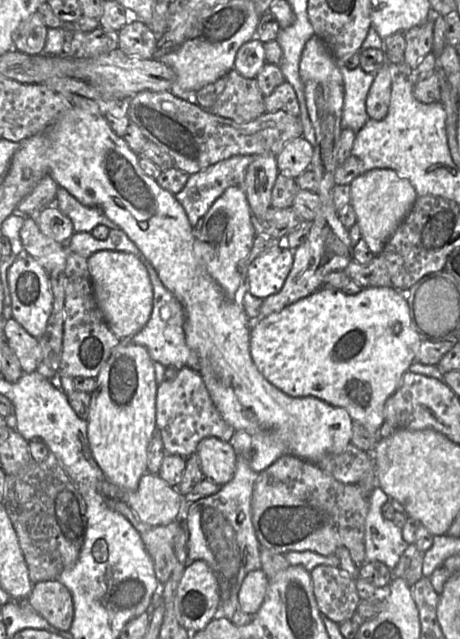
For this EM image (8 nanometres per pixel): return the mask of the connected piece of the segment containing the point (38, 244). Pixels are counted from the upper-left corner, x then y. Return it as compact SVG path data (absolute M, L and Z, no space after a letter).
M35 216L24 218L20 239L24 253L32 256L48 274L64 272L69 250L65 244L44 235L35 221Z

